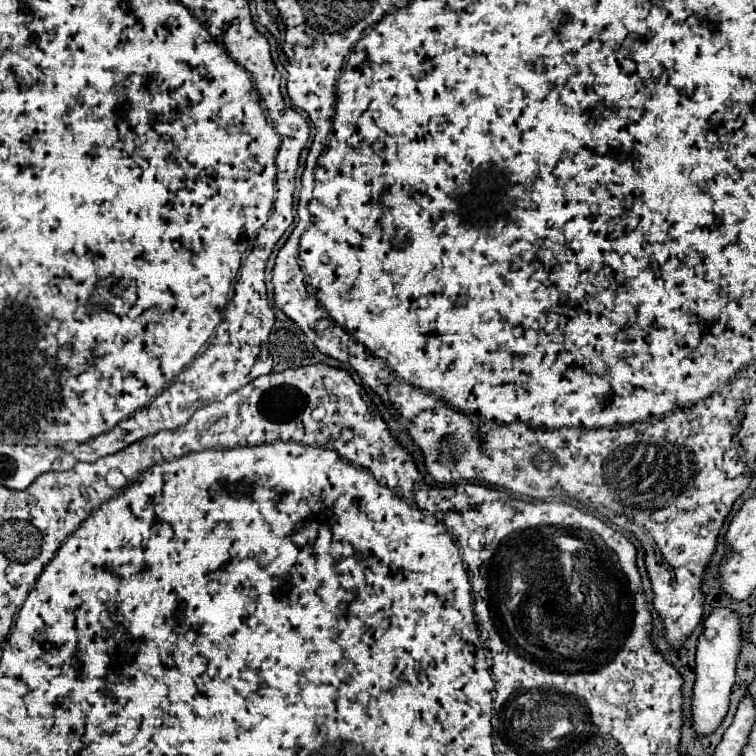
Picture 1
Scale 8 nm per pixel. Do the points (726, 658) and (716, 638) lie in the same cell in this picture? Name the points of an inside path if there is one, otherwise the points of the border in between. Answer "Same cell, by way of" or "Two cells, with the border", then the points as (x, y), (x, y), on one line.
Same cell, by way of (724, 648)

